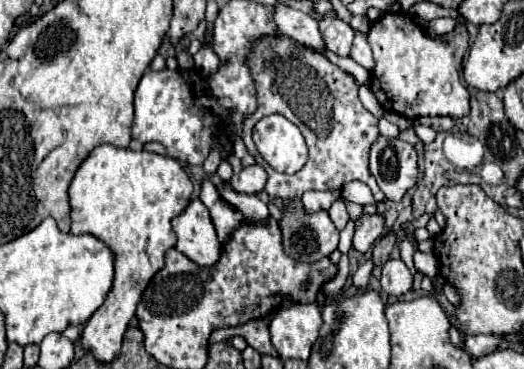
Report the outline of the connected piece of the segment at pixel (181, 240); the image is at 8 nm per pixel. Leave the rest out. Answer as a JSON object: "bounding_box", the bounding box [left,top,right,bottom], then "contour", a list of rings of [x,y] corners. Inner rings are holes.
{"bounding_box":[172,199,220,267],"contour":[[[190,199],[186,209],[174,217],[172,229],[178,237],[176,249],[202,267],[210,267],[220,257],[220,241],[208,207],[200,199]]]}

